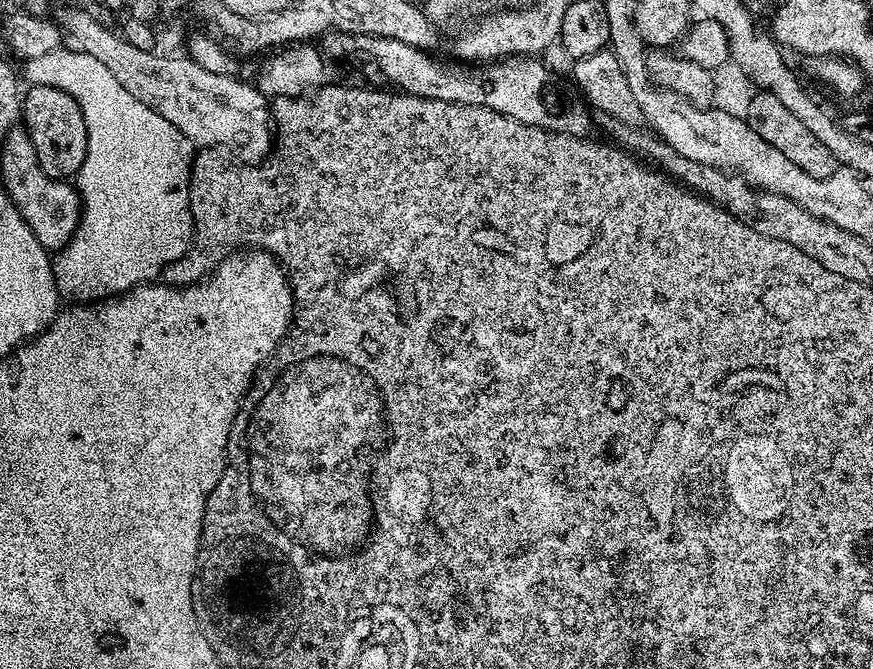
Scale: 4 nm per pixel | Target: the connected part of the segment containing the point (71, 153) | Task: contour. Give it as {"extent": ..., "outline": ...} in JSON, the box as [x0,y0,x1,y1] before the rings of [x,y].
{"extent":[20,84,85,179],"outline":[[[33,84],[23,95],[20,116],[43,172],[52,179],[75,177],[84,161],[85,137],[84,115],[77,100],[57,87]]]}

